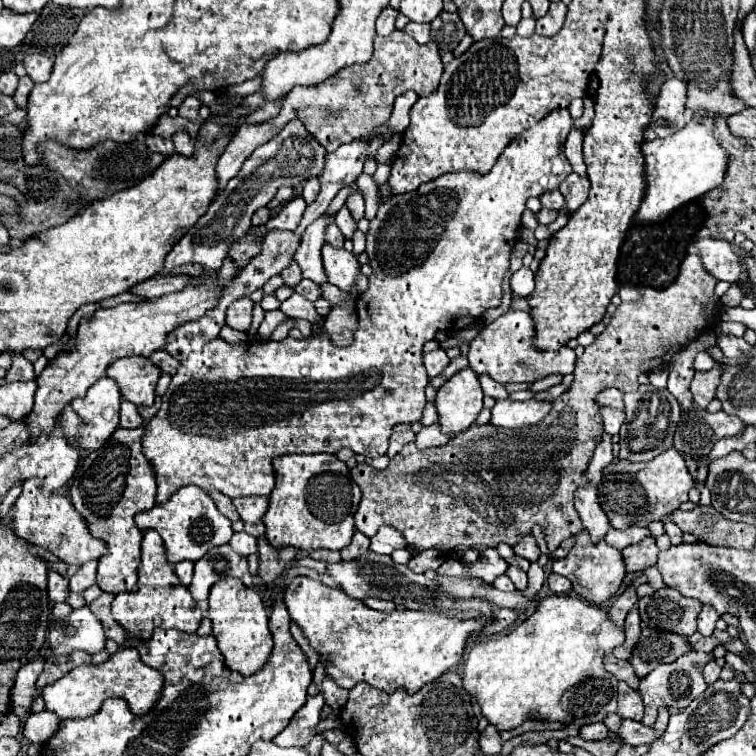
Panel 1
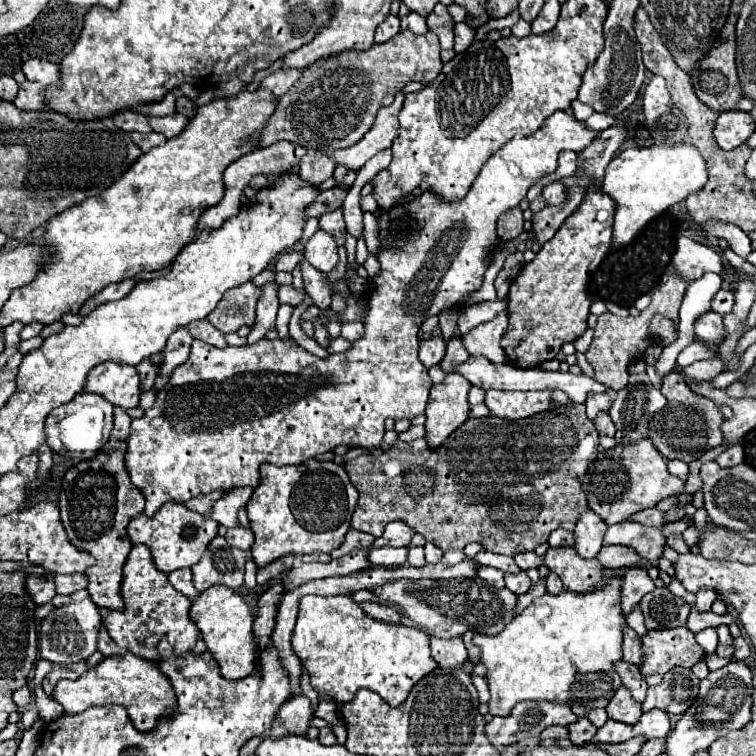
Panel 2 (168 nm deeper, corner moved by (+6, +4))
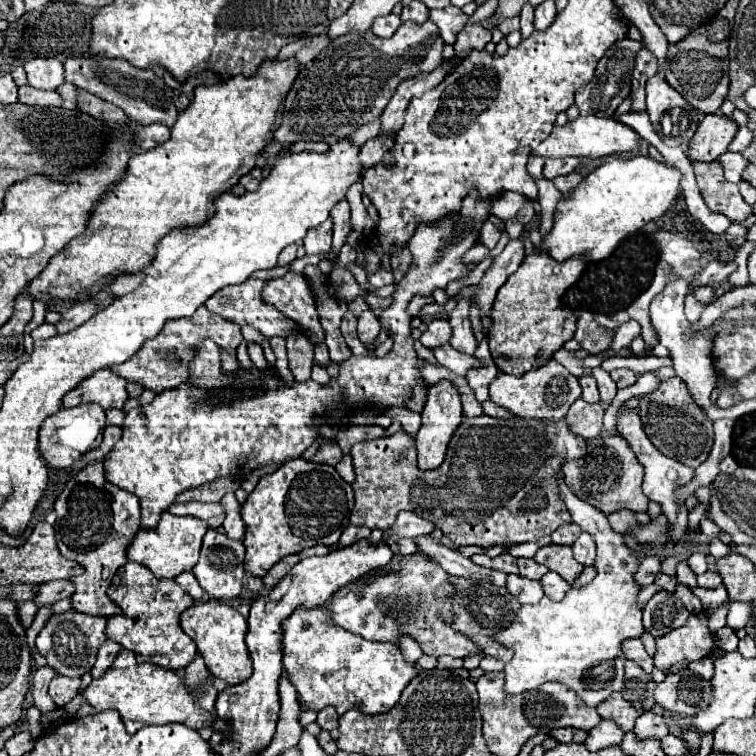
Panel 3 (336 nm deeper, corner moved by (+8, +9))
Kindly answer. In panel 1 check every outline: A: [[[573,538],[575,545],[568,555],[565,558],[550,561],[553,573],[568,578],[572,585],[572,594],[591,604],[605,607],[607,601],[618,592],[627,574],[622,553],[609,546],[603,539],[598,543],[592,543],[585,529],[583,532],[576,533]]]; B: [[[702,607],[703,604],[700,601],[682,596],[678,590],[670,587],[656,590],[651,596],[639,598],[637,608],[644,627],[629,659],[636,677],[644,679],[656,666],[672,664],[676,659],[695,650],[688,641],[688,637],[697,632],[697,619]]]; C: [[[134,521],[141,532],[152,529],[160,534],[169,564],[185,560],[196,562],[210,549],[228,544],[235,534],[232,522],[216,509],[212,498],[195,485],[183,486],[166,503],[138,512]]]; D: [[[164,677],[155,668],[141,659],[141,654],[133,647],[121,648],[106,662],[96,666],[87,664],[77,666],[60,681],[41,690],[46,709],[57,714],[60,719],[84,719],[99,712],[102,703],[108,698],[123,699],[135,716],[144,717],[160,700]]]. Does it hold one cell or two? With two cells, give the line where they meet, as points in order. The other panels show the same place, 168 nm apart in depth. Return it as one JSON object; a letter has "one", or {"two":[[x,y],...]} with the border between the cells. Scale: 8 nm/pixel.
{"A":"one","B":{"two":[[644,626],[680,633],[687,637]]},"C":"one","D":"one"}

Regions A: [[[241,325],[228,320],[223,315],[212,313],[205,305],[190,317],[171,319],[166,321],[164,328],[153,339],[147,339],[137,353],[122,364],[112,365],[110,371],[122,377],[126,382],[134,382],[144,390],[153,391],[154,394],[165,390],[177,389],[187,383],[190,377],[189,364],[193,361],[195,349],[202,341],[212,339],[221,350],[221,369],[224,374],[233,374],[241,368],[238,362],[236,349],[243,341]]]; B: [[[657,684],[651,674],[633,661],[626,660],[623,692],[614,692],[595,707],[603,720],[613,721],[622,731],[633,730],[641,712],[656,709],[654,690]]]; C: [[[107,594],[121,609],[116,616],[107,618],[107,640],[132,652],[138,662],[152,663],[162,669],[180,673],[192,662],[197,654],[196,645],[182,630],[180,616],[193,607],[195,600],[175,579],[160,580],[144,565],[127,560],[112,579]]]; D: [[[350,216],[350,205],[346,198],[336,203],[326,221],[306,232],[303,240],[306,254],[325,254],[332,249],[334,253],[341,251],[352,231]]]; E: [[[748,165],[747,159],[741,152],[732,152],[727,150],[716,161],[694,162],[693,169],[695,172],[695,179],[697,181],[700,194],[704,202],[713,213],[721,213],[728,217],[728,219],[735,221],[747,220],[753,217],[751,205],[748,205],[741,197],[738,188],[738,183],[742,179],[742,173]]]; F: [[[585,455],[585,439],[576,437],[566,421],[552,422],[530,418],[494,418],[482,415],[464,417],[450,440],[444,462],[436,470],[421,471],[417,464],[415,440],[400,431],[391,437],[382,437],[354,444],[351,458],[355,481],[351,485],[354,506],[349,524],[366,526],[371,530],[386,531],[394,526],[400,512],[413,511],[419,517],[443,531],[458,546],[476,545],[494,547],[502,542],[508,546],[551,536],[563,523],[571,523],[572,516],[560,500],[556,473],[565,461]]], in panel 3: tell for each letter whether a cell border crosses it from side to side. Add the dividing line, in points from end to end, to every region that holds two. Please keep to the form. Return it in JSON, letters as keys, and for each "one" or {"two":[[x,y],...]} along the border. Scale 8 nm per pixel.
{"A":"one","B":{"two":[[622,693],[621,696],[623,698],[641,711]]},"C":"one","D":{"two":[[329,218],[332,221],[332,248]]},"E":{"two":[[718,160],[723,176],[736,184]]},"F":"one"}

